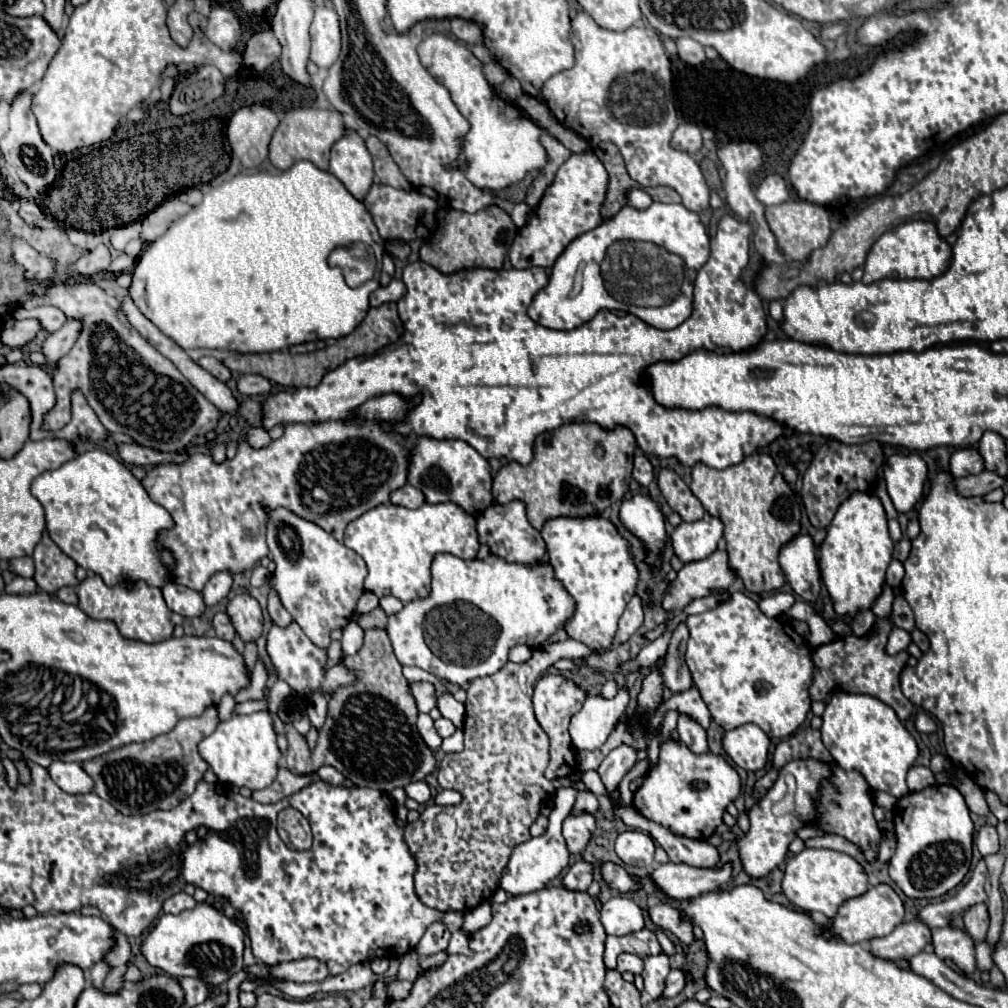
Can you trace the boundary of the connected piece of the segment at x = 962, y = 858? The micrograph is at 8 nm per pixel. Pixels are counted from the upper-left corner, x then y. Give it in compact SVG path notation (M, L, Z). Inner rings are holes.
M938 783L896 801L896 853L890 859L890 877L914 899L934 899L954 889L970 869L974 823L962 793L950 783Z

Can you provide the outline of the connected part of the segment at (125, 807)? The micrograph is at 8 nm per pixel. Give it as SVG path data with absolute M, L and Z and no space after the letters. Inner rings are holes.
M210 707L202 717L190 717L178 721L178 725L164 735L150 741L130 743L102 757L94 757L82 763L82 769L94 781L94 793L106 799L124 815L146 815L150 809L170 809L180 803L182 797L192 795L196 783L208 769L206 761L198 753L198 743L208 737L218 725L218 711Z

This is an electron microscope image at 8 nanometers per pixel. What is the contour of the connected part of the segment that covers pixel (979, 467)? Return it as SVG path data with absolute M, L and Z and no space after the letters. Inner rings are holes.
M966 447L966 449L956 449L950 457L950 473L954 477L968 477L968 475L978 475L982 473L984 461L982 455L978 453L976 447Z

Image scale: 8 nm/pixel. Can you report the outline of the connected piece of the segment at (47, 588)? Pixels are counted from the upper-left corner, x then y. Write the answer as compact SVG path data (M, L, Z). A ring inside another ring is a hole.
M48 533L42 535L40 543L34 549L32 559L36 565L34 581L40 591L52 595L60 587L78 585L78 579L74 575L76 563L70 557L66 557L66 553L62 553L62 549L58 549L58 545L54 545L54 541L50 539Z

